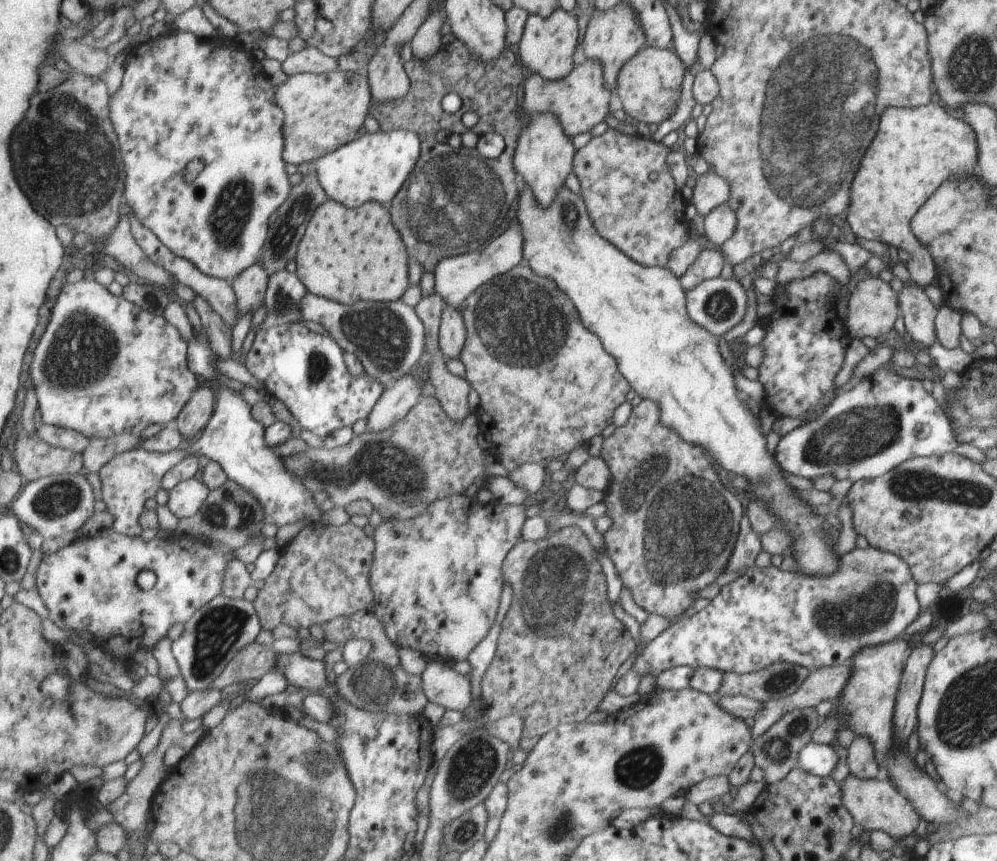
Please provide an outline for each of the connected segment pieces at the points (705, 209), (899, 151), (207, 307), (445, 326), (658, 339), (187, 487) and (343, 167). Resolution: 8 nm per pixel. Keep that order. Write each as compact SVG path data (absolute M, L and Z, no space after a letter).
M709 170L695 179L693 195L690 200L697 214L705 217L705 214L712 213L717 206L724 205L728 201L731 188L728 183L715 172Z
M937 100L926 106L885 110L877 130L877 138L864 151L850 184L846 221L855 238L878 241L911 254L915 282L924 287L936 279L936 270L913 235L912 218L945 180L977 175L976 134L963 120L947 114Z
M195 296L194 306L206 329L214 353L219 359L234 358L232 350L234 329L215 312L215 309L203 297Z
M447 306L447 310L443 310L443 316L441 316L439 334L440 348L446 359L461 359L468 334L467 324L465 324L461 308Z
M523 185L518 211L515 213L525 234L524 263L529 264L537 274L553 278L557 286L561 286L561 290L573 298L573 306L581 310L581 322L585 322L593 334L601 334L601 342L609 346L609 354L613 354L613 358L617 358L621 364L620 374L628 380L629 386L641 399L649 398L657 404L660 423L665 428L677 431L684 442L705 446L705 450L709 450L709 454L713 454L713 458L717 458L717 462L721 462L726 471L747 479L748 489L753 492L755 500L769 512L775 524L787 532L789 548L798 566L797 573L811 578L837 574L837 570L841 570L842 557L833 554L833 550L823 544L822 516L814 514L812 506L798 497L797 490L787 484L785 475L767 454L765 438L755 418L739 402L731 372L717 352L717 342L709 331L693 323L688 315L687 295L677 276L666 267L641 266L611 243L601 240L591 226L583 200L567 186L557 194L553 206L543 208L533 196L531 188Z
M191 478L175 486L169 493L166 506L179 519L195 517L207 506L211 488L201 478Z
M395 130L366 133L353 142L341 146L337 151L315 161L310 168L317 172L323 190L329 199L341 202L347 207L360 208L366 203L393 202L404 186L408 184L415 164L421 154L421 140L415 132Z

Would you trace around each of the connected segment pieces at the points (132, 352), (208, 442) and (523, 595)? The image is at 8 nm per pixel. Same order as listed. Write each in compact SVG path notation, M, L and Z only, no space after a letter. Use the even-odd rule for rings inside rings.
M87 269L84 279L65 283L45 334L35 348L31 380L36 387L38 410L43 422L73 429L90 439L109 438L125 432L140 433L149 424L168 426L175 423L184 406L200 388L197 375L189 368L188 342L163 315L153 314L121 295L111 294L107 287L95 280L95 271Z
M211 384L218 390L218 405L209 424L203 430L199 440L184 449L189 456L206 456L219 462L230 480L235 480L247 488L263 506L263 524L276 527L297 524L297 522L321 522L323 510L315 502L312 492L303 484L299 476L293 476L285 460L277 456L266 443L266 429L261 422L251 416L251 406L243 400L241 394L226 387Z
M569 525L565 529L557 530L557 540L553 540L551 536L547 536L545 540L539 542L523 540L503 564L503 578L507 584L514 588L514 596L511 609L501 623L502 635L498 650L495 652L495 660L487 668L487 672L479 684L480 701L483 714L488 720L509 718L510 715L521 715L525 719L526 728L520 747L527 752L527 755L536 749L545 734L556 730L557 726L566 723L581 723L585 722L586 718L593 718L593 714L597 714L597 710L599 711L601 706L605 706L605 698L609 698L609 691L614 689L613 686L617 684L617 678L621 678L621 670L625 670L625 662L628 662L633 654L637 654L637 638L633 638L629 634L629 630L613 614L613 602L609 602L609 578L605 578L605 566L601 566L601 558L597 558L597 555L597 550L593 550L593 542L589 542L589 538L585 538L585 530ZM561 690L565 692L567 702L561 702L561 700L557 702L557 698L563 698Z

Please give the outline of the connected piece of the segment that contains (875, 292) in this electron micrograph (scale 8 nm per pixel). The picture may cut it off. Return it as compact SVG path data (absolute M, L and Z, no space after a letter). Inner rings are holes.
M878 277L863 278L857 282L853 292L846 301L846 316L844 319L844 335L850 339L863 337L873 338L879 341L881 334L887 334L897 319L897 300L895 292L889 288L889 284Z

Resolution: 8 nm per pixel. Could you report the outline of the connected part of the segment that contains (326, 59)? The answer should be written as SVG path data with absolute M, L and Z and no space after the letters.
M308 47L305 50L291 53L281 64L281 68L287 76L299 73L325 74L339 70L339 62L331 56L325 55L317 48Z

